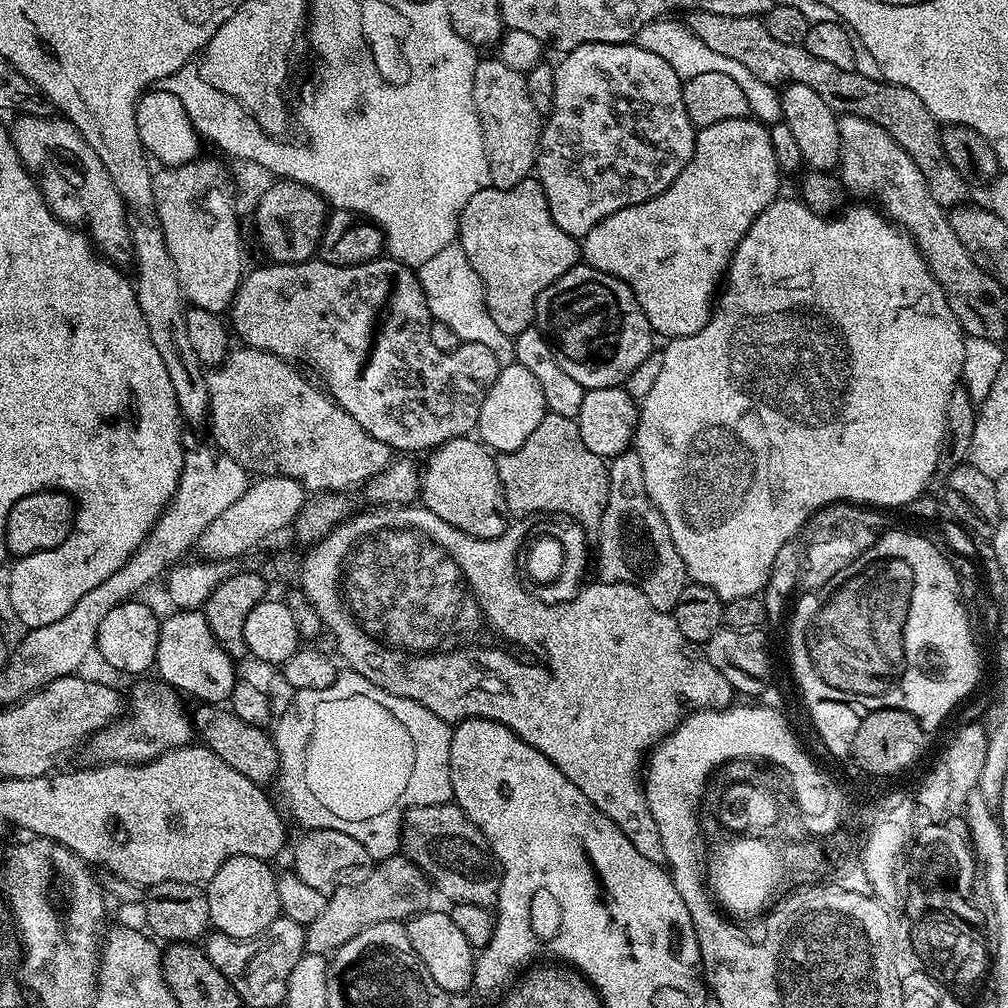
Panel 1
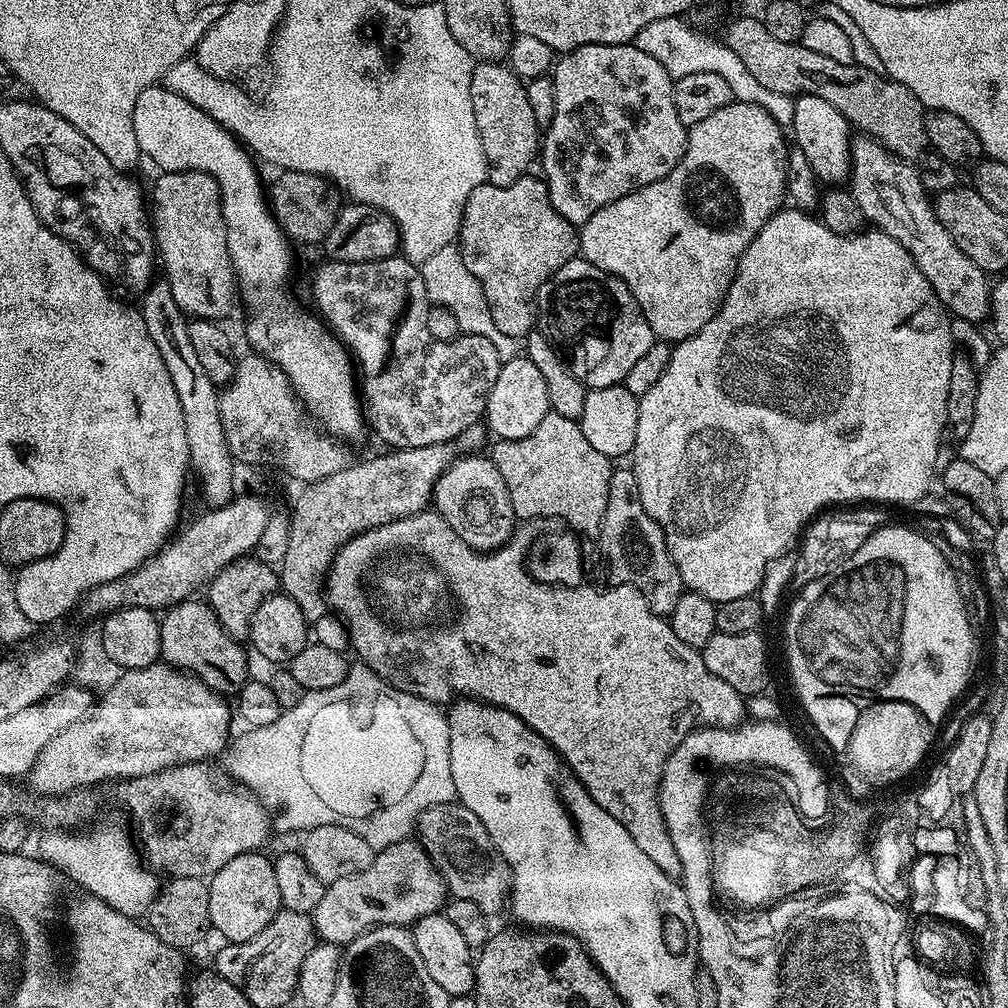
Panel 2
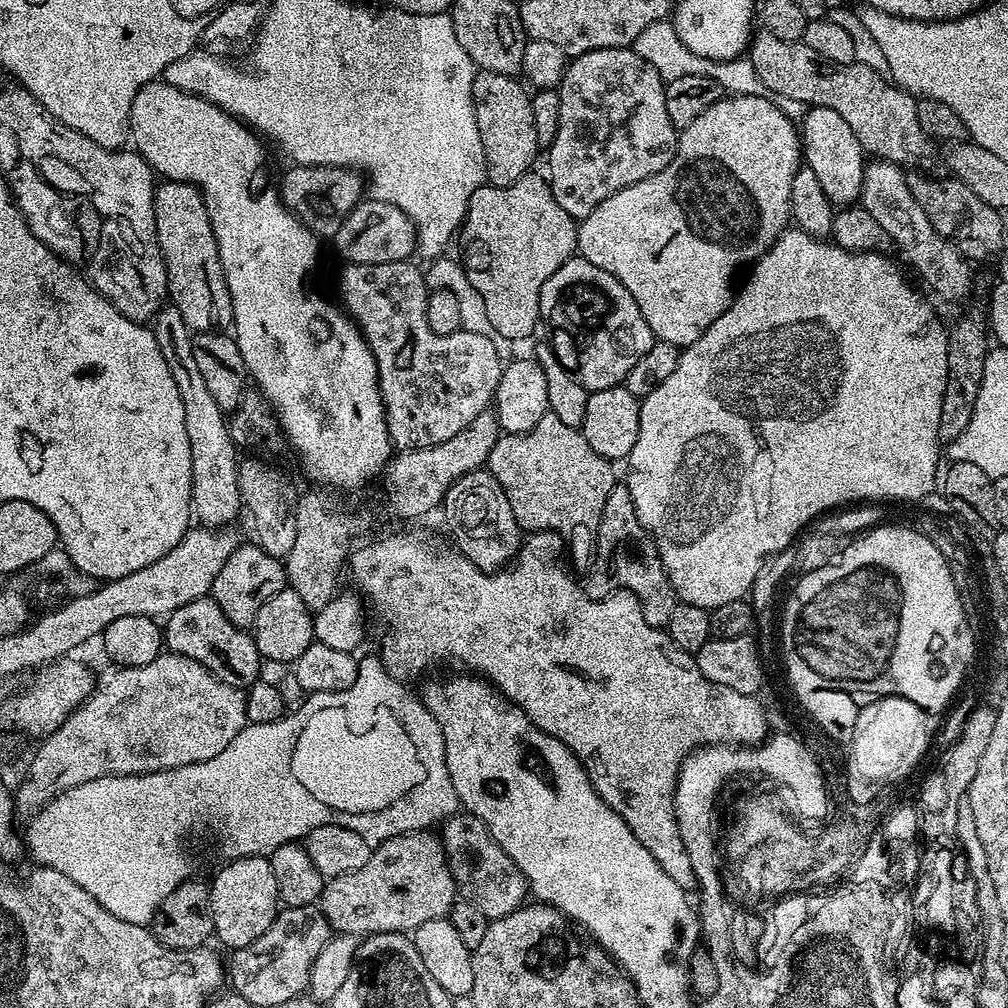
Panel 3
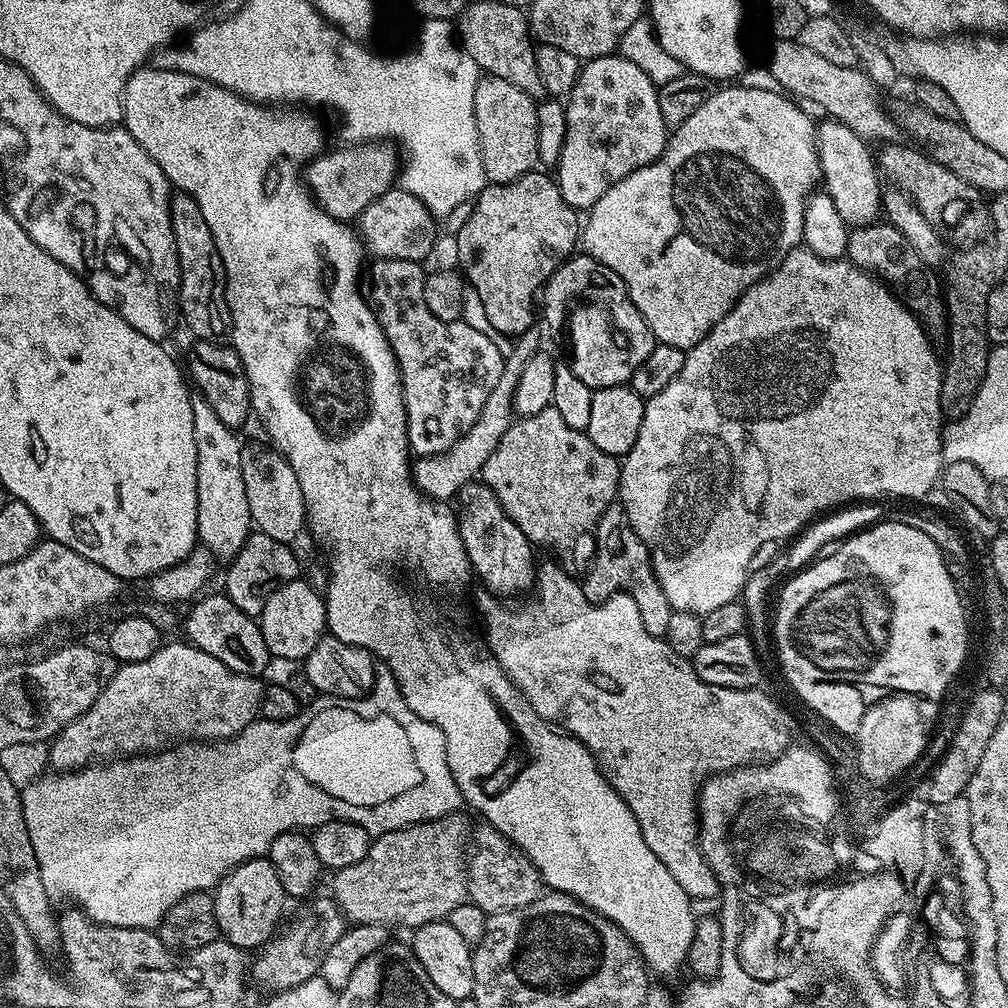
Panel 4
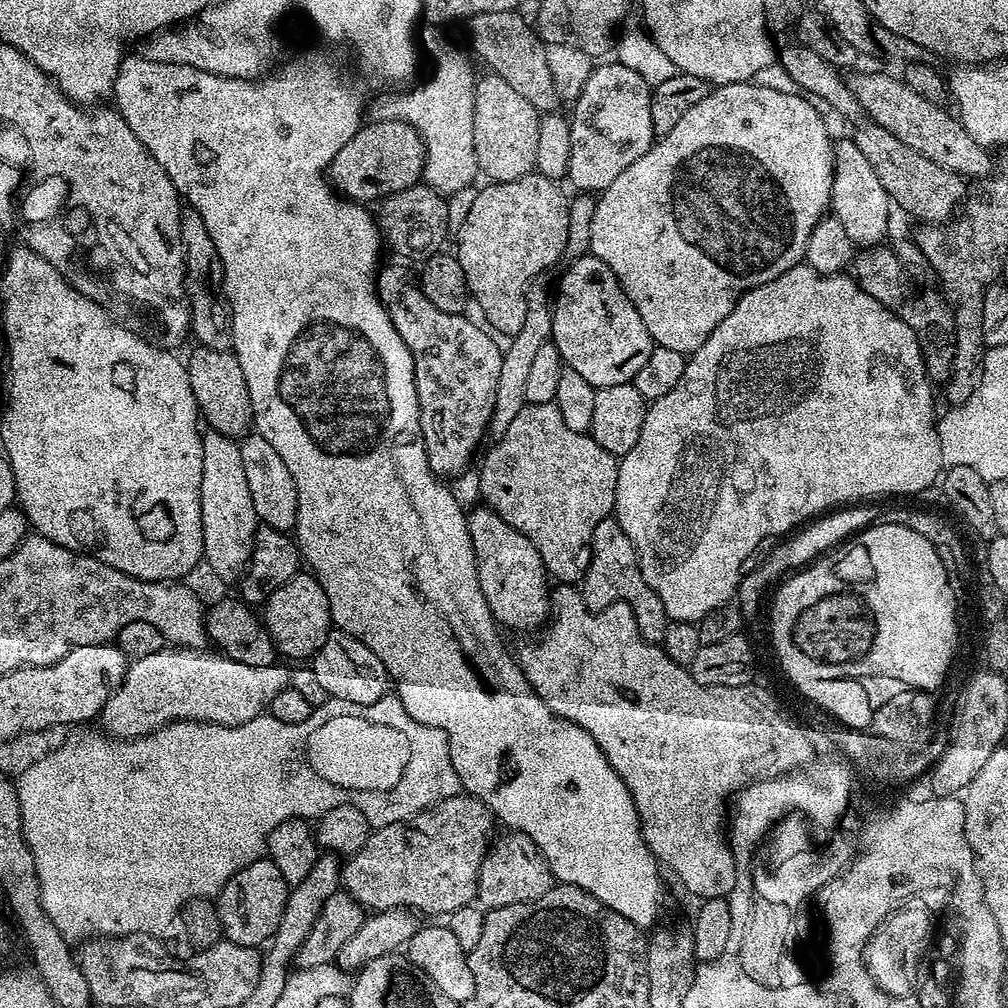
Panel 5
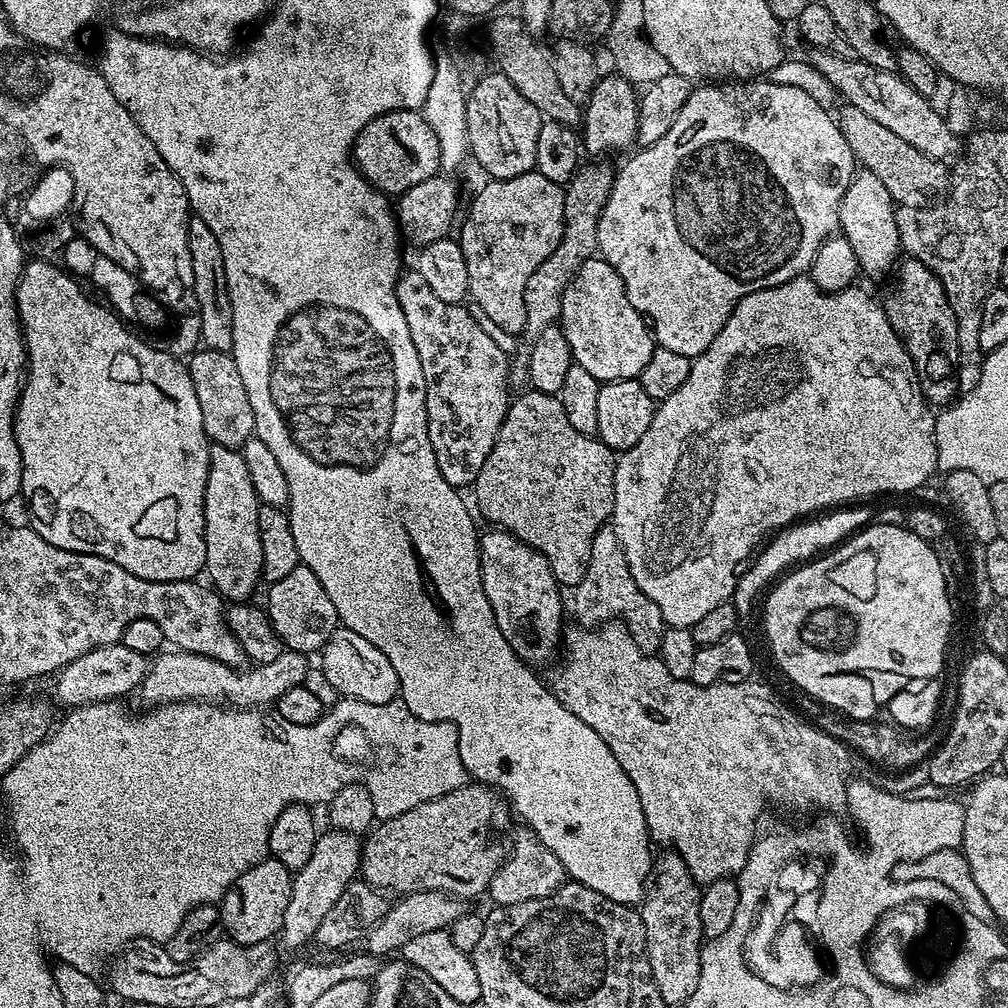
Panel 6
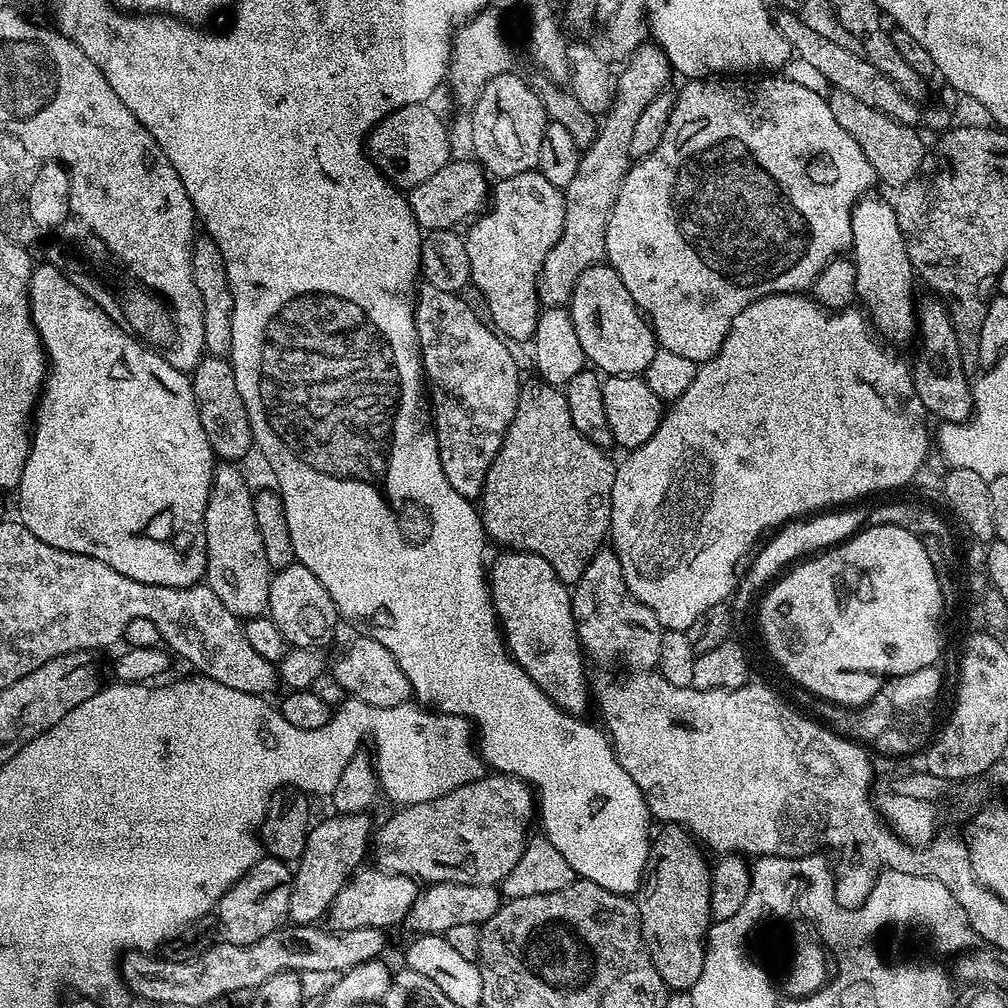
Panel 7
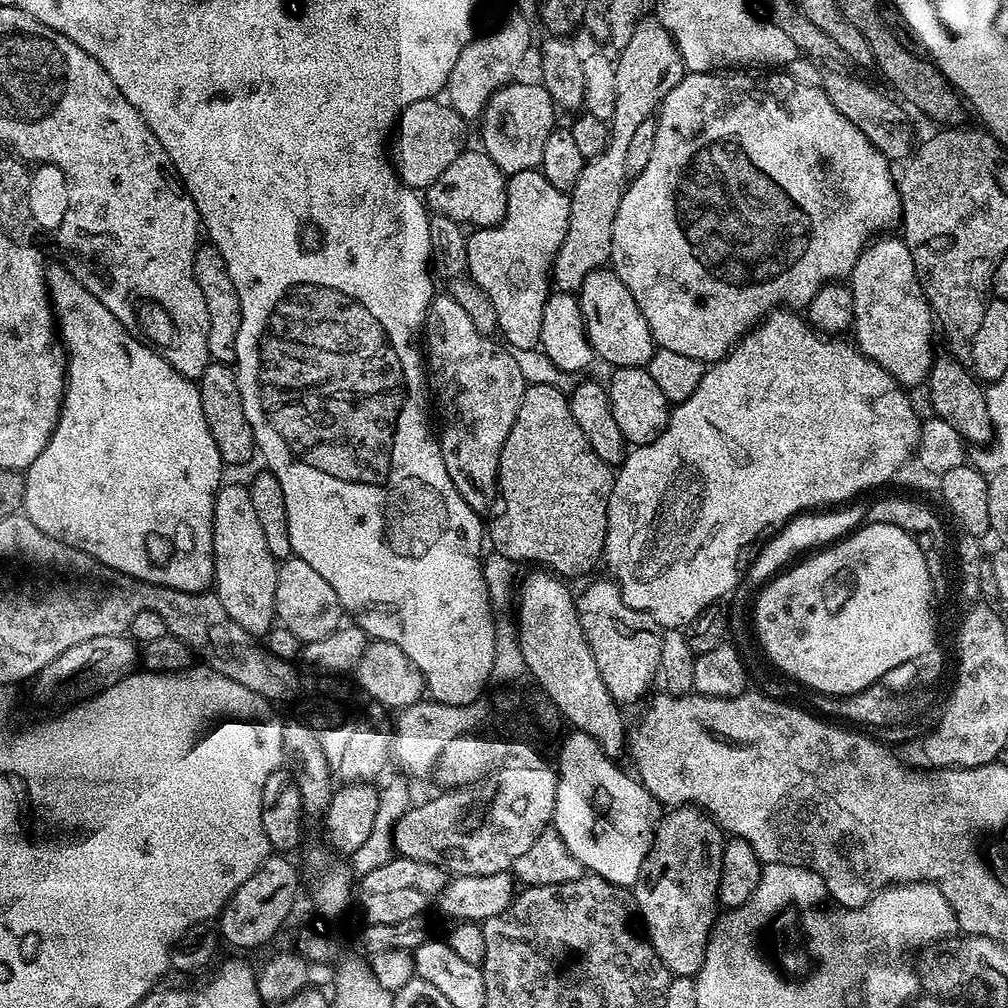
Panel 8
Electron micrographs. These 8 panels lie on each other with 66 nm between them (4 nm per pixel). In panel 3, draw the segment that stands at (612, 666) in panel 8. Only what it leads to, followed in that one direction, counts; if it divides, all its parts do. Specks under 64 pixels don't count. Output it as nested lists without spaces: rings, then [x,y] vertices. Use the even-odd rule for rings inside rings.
[[[617,482],[606,497],[606,510],[602,510],[596,531],[594,563],[586,579],[588,581],[583,581],[582,587],[591,600],[600,600],[617,590],[633,592],[642,606],[646,622],[655,628],[667,629],[674,606],[678,603],[676,592],[670,586],[656,543],[638,522],[634,498],[630,498],[627,483]]]

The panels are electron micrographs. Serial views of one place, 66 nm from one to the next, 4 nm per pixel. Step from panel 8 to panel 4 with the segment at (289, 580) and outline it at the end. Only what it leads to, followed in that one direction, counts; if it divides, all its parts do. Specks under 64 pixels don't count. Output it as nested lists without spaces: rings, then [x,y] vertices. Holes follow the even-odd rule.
[[[297,578],[286,582],[274,590],[270,598],[266,598],[266,606],[260,612],[258,623],[262,638],[266,638],[269,657],[303,662],[310,650],[314,650],[314,646],[318,646],[320,639],[326,635],[324,596],[305,579]]]

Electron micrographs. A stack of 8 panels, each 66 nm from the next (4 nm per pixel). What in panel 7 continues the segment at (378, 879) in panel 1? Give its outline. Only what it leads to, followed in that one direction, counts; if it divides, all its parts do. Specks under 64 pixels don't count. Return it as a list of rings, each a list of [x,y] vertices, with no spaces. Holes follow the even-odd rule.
[[[485,774],[466,786],[450,790],[450,794],[442,794],[426,802],[400,806],[395,811],[374,832],[375,863],[384,871],[411,876],[417,882],[428,884],[454,882],[470,886],[496,886],[508,877],[514,866],[518,866],[518,858],[522,858],[524,845],[530,839],[528,823],[534,820],[534,792],[526,781],[516,776]]]

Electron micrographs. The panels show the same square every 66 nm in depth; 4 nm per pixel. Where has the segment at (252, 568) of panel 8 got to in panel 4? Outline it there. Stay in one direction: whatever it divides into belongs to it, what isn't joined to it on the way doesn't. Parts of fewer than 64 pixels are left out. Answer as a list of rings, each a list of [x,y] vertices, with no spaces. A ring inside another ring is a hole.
[[[196,394],[192,396],[192,409],[194,410],[194,446],[198,449],[198,530],[196,531],[199,543],[212,553],[213,557],[222,558],[221,561],[227,562],[236,556],[242,546],[248,540],[250,533],[253,531],[254,525],[250,514],[250,505],[246,500],[246,487],[242,478],[241,457],[242,440],[239,440],[237,433],[233,429],[226,426],[226,422],[218,419],[218,414],[214,414],[214,409],[210,407],[210,402],[206,402],[203,396]]]

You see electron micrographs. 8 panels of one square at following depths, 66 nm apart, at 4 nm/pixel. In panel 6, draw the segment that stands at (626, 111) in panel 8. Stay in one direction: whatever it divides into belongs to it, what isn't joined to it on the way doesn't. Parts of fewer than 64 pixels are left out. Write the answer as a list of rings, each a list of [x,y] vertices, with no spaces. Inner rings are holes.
[[[588,162],[577,171],[564,188],[564,229],[562,242],[554,246],[554,254],[530,274],[526,282],[526,326],[522,333],[523,339],[534,342],[542,334],[542,330],[553,327],[559,321],[562,310],[562,294],[566,286],[578,274],[578,270],[597,255],[598,218],[610,198],[610,190],[614,179],[613,169],[608,169],[604,162]]]

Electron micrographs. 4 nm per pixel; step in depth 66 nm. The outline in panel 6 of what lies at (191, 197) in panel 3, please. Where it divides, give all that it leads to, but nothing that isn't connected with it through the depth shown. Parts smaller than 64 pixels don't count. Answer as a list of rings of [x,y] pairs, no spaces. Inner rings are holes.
[[[193,215],[189,219],[186,246],[190,246],[190,262],[194,266],[194,294],[198,302],[200,338],[203,347],[219,352],[231,352],[234,342],[234,318],[230,306],[222,246],[218,246],[214,230],[210,230],[210,226],[206,226],[206,222],[202,222],[202,218],[198,215]]]

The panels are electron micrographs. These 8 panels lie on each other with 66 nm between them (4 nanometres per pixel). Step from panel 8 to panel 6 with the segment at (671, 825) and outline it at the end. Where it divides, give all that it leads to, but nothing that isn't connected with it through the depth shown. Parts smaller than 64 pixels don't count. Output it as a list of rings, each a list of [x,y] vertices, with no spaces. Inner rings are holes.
[[[664,850],[661,856],[657,855],[652,861],[652,866],[648,870],[648,879],[644,885],[644,899],[639,905],[638,911],[642,918],[642,926],[646,930],[646,950],[648,952],[648,965],[650,966],[650,974],[654,986],[658,990],[658,994],[664,999],[665,1005],[680,1004],[687,1005],[688,1000],[696,995],[696,987],[698,986],[698,978],[700,977],[700,949],[702,947],[702,922],[700,921],[700,894],[702,891],[701,885],[697,884],[696,880],[690,874],[690,870],[686,866],[686,862],[678,855],[675,850]]]

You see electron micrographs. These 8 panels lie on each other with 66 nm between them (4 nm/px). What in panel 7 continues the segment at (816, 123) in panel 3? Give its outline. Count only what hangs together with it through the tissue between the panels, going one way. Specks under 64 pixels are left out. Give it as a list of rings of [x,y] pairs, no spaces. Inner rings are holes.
[[[868,194],[852,210],[852,247],[850,259],[856,265],[856,294],[863,311],[870,317],[870,323],[885,341],[908,340],[918,332],[918,300],[912,297],[914,273],[912,263],[906,254],[902,230],[896,221],[896,210],[891,203],[879,200],[876,194]]]

